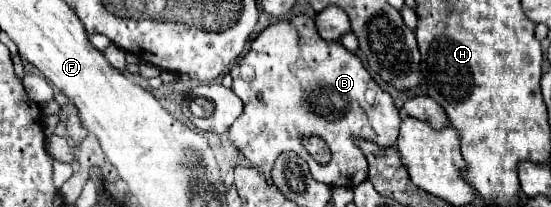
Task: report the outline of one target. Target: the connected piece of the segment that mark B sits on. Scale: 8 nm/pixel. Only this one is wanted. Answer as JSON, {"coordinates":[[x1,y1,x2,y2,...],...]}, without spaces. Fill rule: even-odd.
{"coordinates":[[294,16,286,22,276,22,264,28,254,42,250,44,250,50,240,58,240,62,230,70,232,76,232,90,238,98,244,102,244,112,238,116,234,126,228,130,228,140,234,144,234,148,248,158,250,164,258,166,266,182,272,184,270,170,282,152,296,152,306,160,310,166,312,178,334,188,334,186,348,186,354,188,360,182,368,178,368,162,362,154,362,150,356,146,354,138,370,140,382,148,390,148,398,140,398,128,400,128,400,112,396,110,392,98,388,92,384,92,368,74,368,70,362,66,360,58,352,52,348,52,340,42,328,42,322,40,316,32,314,20,310,16],[300,136,320,136,326,140,332,160,328,166,320,166,304,148,300,142]]}

